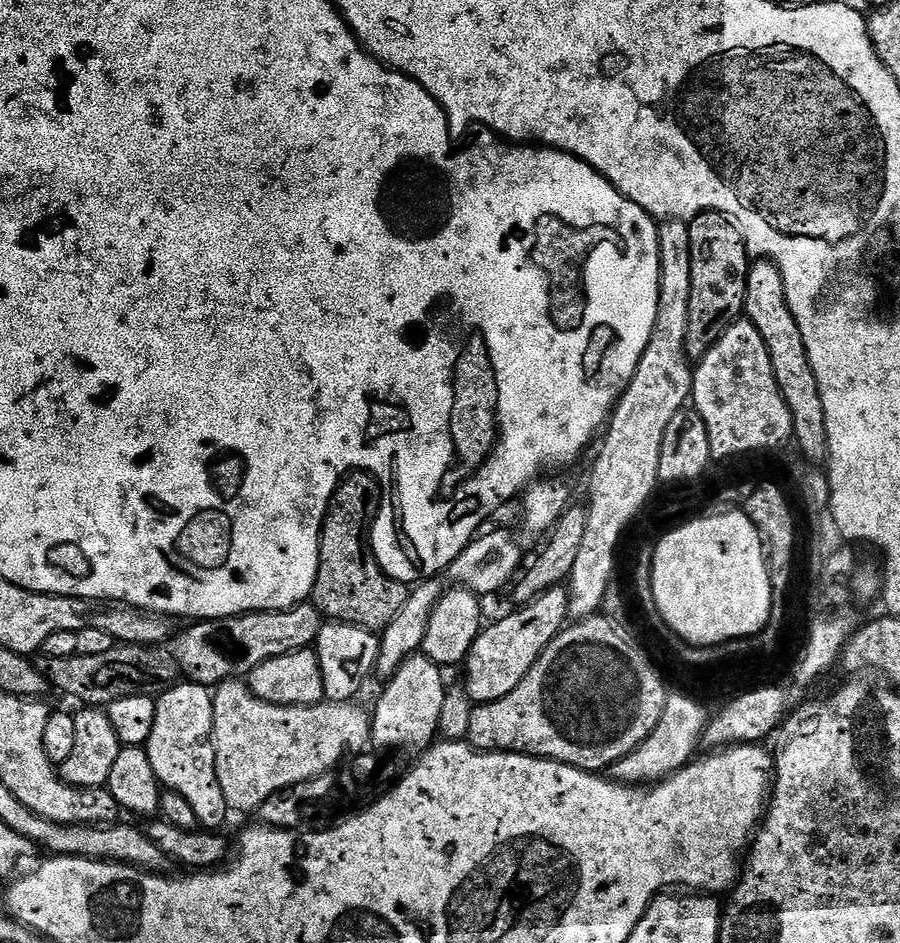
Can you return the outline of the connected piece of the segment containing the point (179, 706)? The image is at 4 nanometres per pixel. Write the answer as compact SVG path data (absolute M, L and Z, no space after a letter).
M180 682L177 688L164 692L155 701L156 713L152 729L142 752L147 767L156 780L160 779L169 792L176 792L196 810L201 817L212 820L226 812L215 783L204 777L204 764L200 761L200 743L205 743L212 723L212 702L207 687L200 684Z

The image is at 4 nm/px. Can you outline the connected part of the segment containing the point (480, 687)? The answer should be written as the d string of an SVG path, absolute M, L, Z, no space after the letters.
M553 586L541 592L537 599L527 601L523 605L525 608L520 608L517 612L502 617L497 624L492 624L489 628L487 625L481 631L462 664L465 688L463 691L469 700L476 704L489 704L495 700L506 698L506 694L510 694L510 690L514 690L514 686L518 686L518 682L528 673L530 666L542 654L542 650L560 633L565 625L568 616L568 597L569 593L563 587Z

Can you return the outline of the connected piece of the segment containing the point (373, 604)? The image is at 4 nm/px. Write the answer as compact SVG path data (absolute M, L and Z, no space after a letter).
M364 470L353 471L337 483L320 536L318 532L318 559L310 597L321 617L329 616L329 621L337 624L353 624L369 630L390 623L402 608L402 596L396 593L397 581L389 580L370 555L370 513L377 496L377 477Z

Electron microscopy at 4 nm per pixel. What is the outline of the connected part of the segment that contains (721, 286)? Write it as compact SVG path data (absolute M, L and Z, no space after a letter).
M701 214L688 225L690 238L690 298L687 327L693 332L700 332L708 328L720 316L724 308L724 295L732 284L732 271L736 268L736 255L742 252L739 236L732 230L732 225L723 218L717 218L712 214Z

